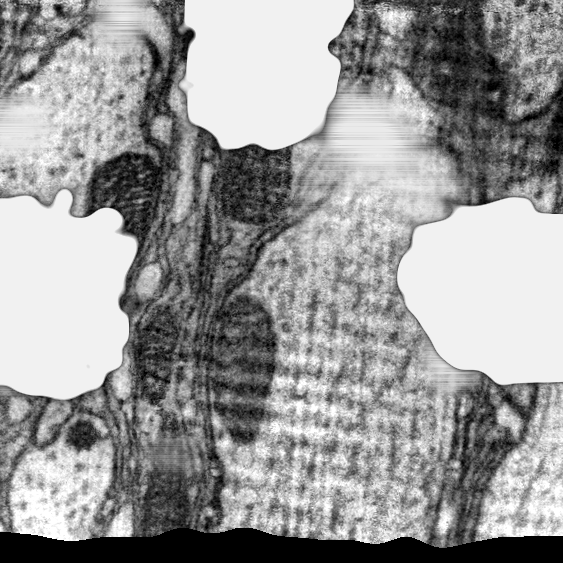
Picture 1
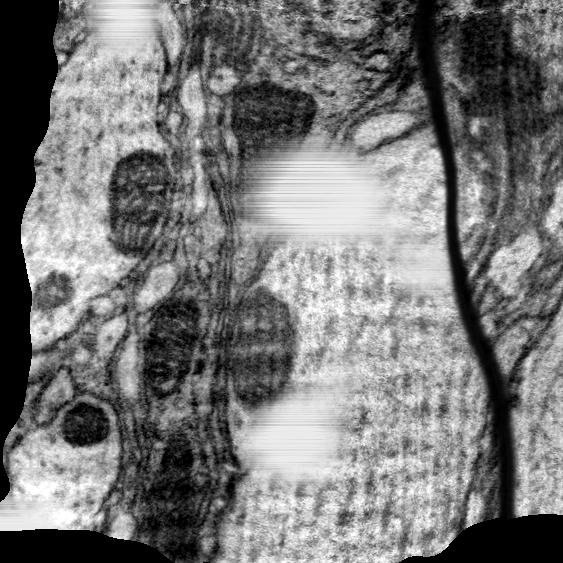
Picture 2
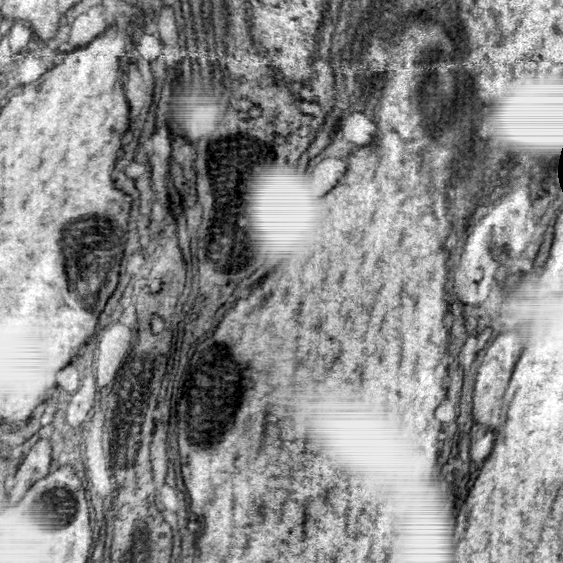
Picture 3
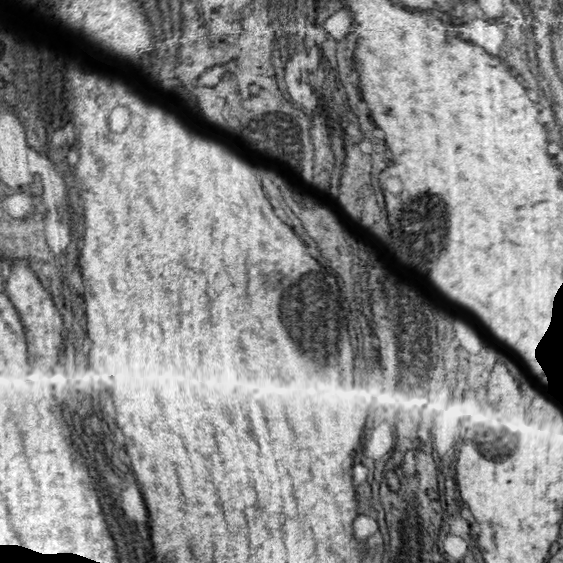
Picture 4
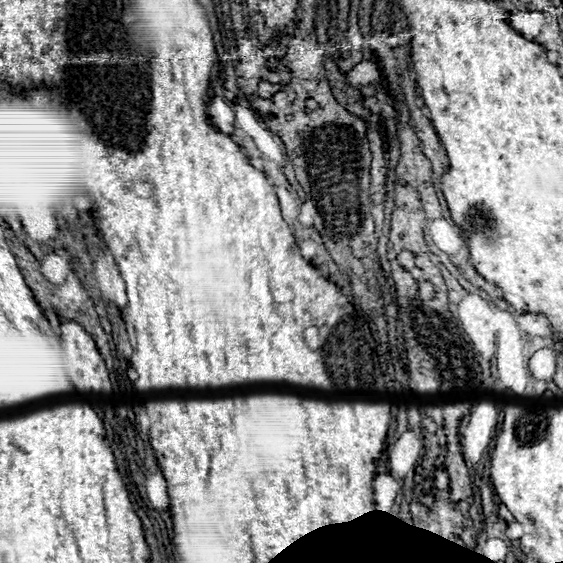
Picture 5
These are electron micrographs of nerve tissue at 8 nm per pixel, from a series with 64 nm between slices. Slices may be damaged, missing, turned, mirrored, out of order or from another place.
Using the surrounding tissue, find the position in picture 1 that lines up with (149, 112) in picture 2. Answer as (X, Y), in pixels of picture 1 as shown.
(132, 115)

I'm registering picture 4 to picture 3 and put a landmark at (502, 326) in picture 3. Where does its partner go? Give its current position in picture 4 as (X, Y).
(29, 274)

